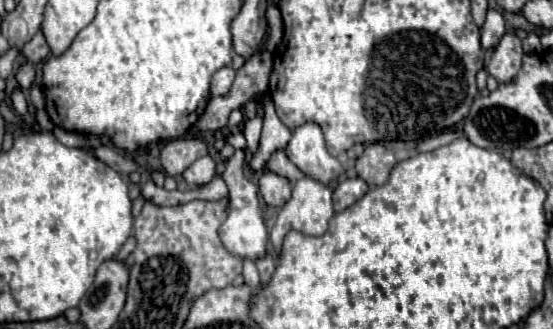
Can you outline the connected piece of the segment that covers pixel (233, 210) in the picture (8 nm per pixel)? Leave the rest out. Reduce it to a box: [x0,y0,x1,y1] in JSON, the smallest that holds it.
[219,150,267,260]

